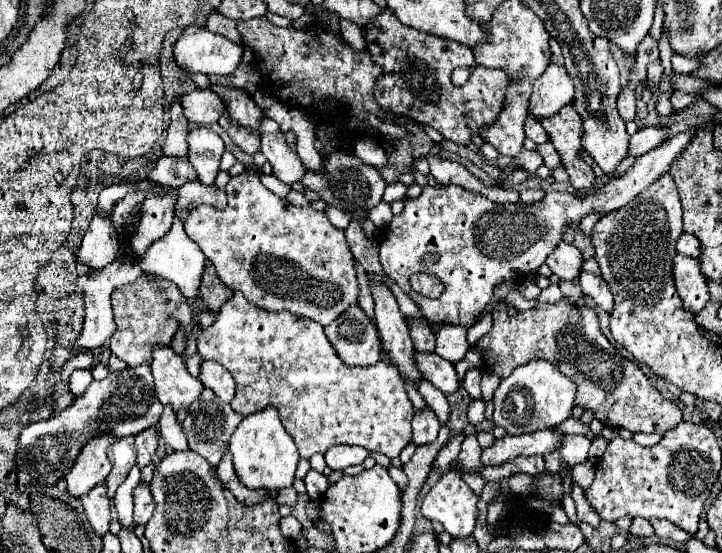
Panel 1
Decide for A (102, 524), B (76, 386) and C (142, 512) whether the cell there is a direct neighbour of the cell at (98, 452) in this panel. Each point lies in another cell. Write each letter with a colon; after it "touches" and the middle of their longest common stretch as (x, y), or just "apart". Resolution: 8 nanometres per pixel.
A: touches (91, 489)
B: apart
C: apart

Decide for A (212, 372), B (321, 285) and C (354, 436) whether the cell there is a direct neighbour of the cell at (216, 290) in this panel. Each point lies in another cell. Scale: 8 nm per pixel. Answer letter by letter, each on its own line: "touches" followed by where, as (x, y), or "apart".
A: apart
B: touches (219, 277)
C: touches (225, 301)

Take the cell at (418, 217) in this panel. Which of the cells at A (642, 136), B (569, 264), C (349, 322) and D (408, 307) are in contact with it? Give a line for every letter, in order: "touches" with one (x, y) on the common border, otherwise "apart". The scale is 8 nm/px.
A: touches (652, 148)
B: touches (552, 251)
C: apart
D: touches (408, 295)

